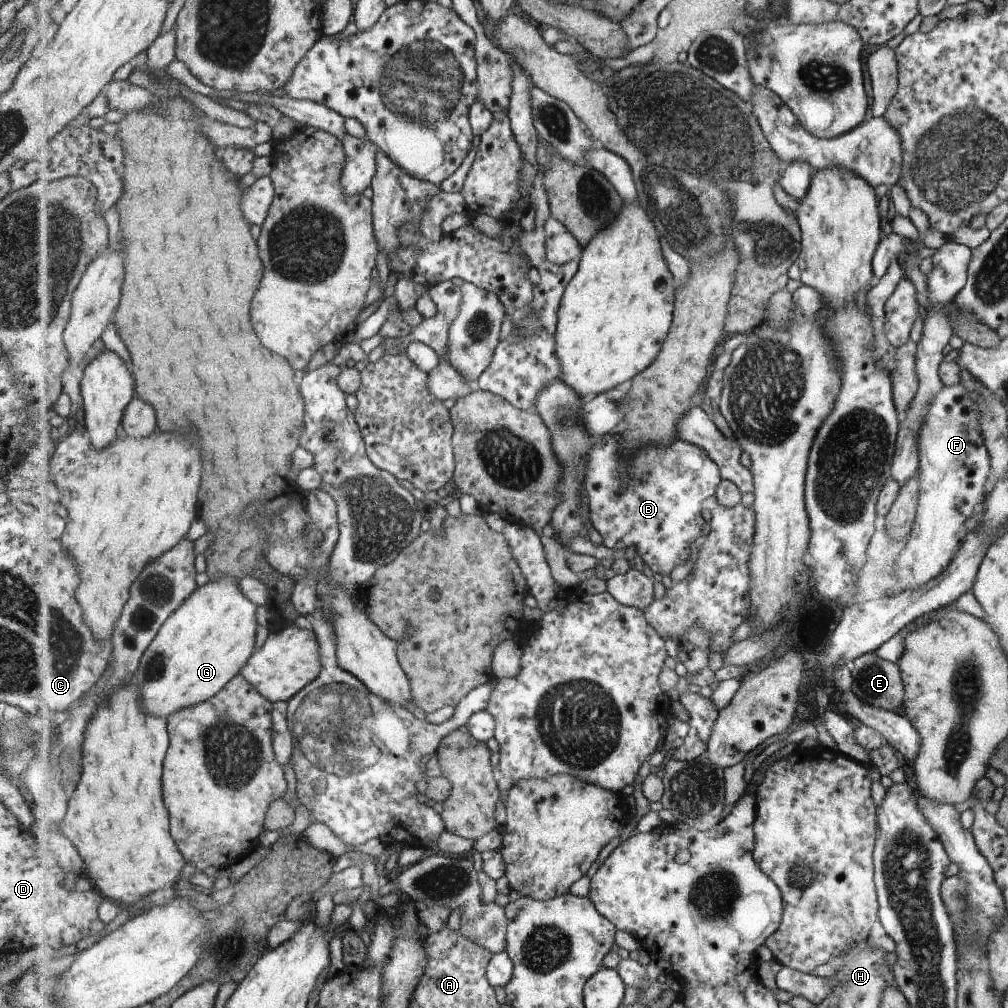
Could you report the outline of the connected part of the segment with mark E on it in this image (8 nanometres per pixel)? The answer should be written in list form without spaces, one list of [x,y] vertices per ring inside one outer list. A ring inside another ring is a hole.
[[[876,651],[853,660],[852,692],[866,704],[885,711],[902,705],[904,692],[895,662],[885,661]]]

